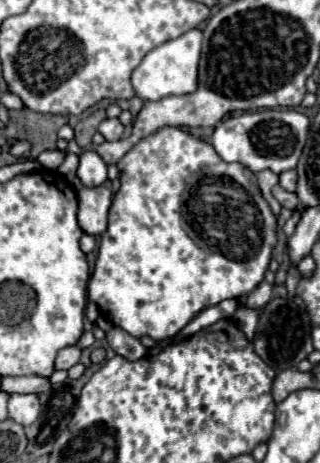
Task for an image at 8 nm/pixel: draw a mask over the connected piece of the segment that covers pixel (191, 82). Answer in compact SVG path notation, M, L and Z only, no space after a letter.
M191 29L177 39L165 41L163 45L155 47L149 51L141 65L133 71L131 83L135 87L137 97L143 101L157 101L167 95L187 95L197 89L197 63L199 63L199 53L201 53L201 39L203 33L201 29Z

